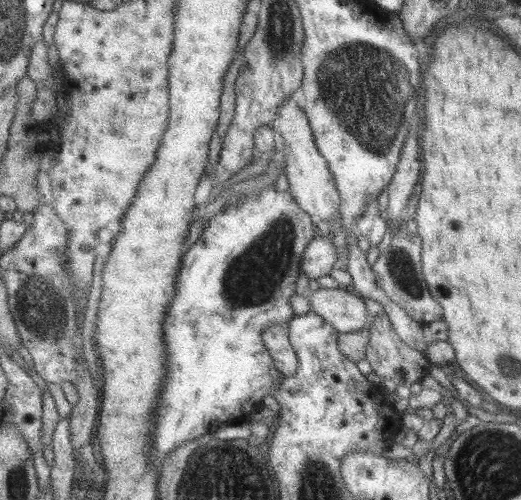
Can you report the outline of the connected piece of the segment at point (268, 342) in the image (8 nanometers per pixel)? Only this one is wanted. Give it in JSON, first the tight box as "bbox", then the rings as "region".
{"bbox":[261,324,297,376],"region":[[[270,324],[261,331],[264,347],[281,375],[292,376],[297,370],[297,357],[288,337],[289,324]]]}

